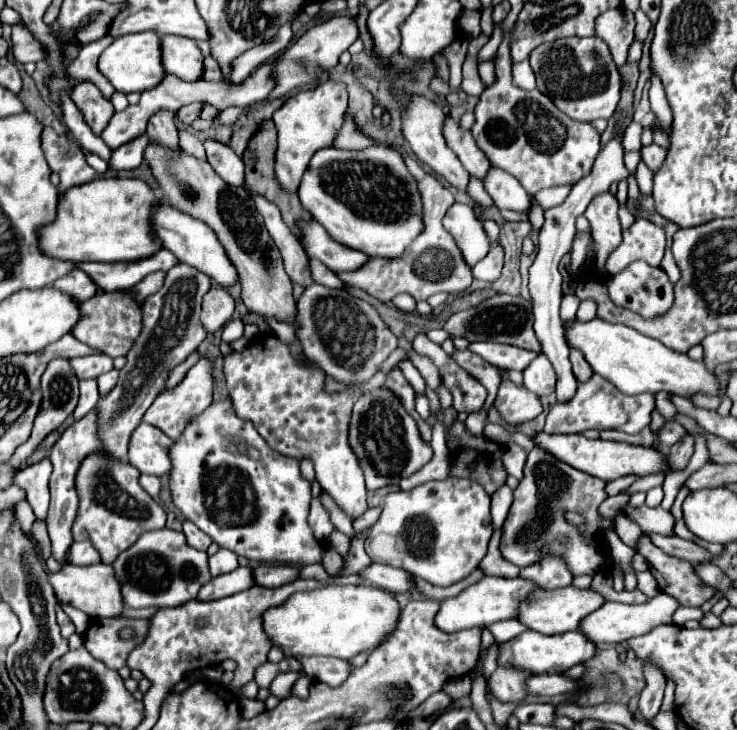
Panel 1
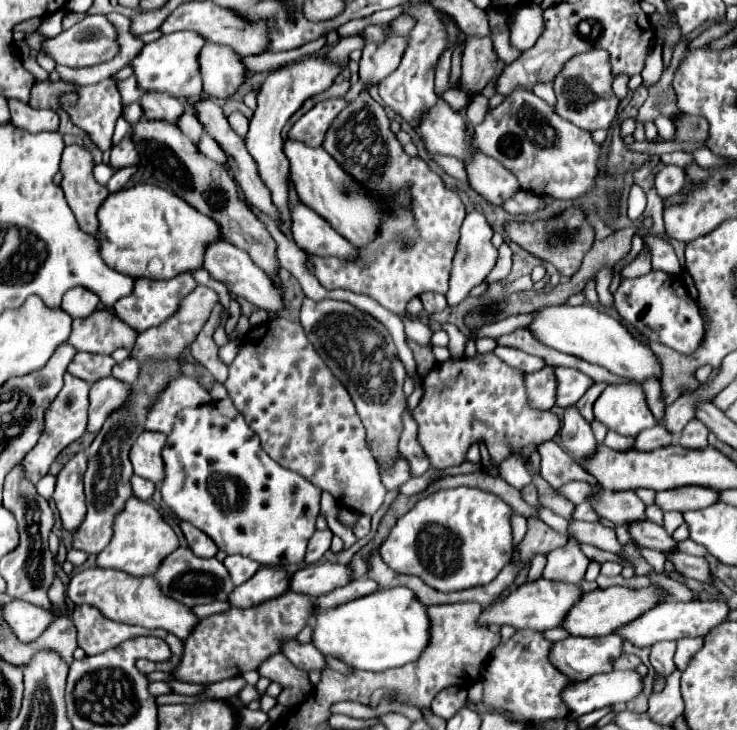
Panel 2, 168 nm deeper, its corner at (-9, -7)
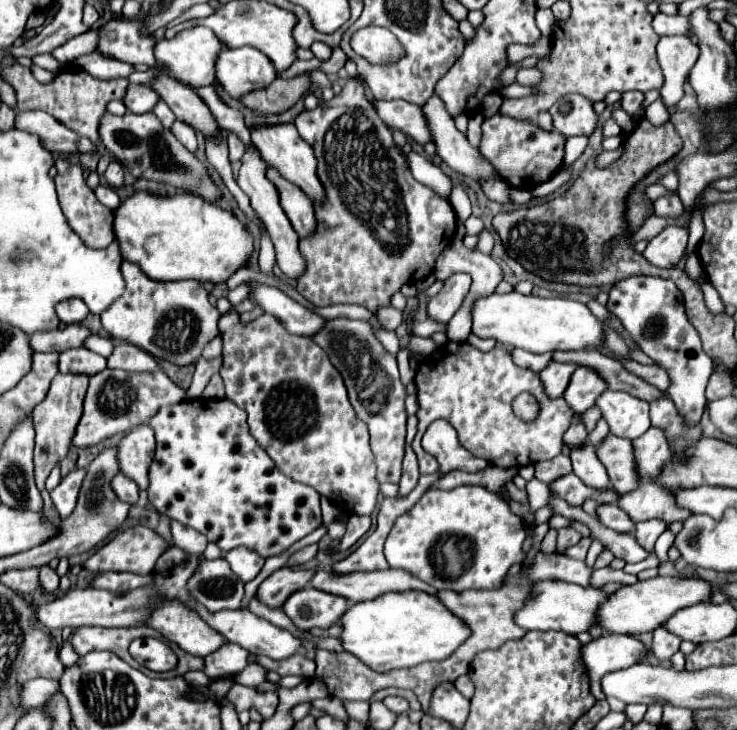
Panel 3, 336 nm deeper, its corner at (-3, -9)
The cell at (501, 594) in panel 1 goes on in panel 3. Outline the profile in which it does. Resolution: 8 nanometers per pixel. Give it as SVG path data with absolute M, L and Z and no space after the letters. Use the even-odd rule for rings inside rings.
M560 580L536 582L526 604L514 614L514 622L524 630L540 630L540 632L556 630L566 634L580 634L596 624L596 608L604 600L606 594L592 586L582 588L578 584L568 584Z

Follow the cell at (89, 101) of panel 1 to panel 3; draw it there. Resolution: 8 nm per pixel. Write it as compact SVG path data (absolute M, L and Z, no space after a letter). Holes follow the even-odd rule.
M14 64L10 70L2 70L2 76L14 86L18 108L20 110L44 110L62 122L66 128L74 130L78 136L86 136L94 144L100 142L100 120L106 114L106 106L112 100L122 100L126 96L128 80L98 80L92 78L88 72L60 72L50 84L40 84L30 68Z

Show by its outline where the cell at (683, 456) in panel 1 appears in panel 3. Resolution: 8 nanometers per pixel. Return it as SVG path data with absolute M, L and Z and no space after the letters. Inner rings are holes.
M630 276L610 288L606 308L622 320L624 328L642 348L642 352L656 360L670 374L672 384L668 388L668 396L674 400L678 414L684 418L684 424L688 428L698 426L706 404L704 390L712 374L712 358L702 350L700 336L686 318L684 298L678 286L664 278Z

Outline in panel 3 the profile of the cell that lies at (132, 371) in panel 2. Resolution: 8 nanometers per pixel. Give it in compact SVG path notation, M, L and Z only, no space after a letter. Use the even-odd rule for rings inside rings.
M118 342L112 356L108 358L108 368L118 368L124 372L156 372L162 370L160 362L146 350L128 344Z

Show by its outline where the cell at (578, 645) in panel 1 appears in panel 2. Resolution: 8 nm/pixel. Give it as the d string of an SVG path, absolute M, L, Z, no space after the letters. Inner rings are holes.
M614 634L600 638L570 636L562 642L556 642L550 652L552 664L576 682L588 680L594 674L612 672L612 664L620 656L622 640Z

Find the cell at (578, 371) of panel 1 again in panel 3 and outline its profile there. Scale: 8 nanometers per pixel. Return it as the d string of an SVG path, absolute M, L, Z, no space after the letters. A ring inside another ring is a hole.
M574 414L572 424L570 424L570 428L566 430L566 434L564 434L564 442L566 442L568 446L580 446L582 442L586 442L586 438L588 438L588 434L586 434L584 422L582 422L582 418L580 418L578 414Z

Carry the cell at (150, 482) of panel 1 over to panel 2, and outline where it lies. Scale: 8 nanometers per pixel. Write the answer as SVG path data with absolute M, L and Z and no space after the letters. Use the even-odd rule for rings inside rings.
M132 476L132 480L130 480L130 484L132 484L132 492L136 494L136 498L138 500L150 500L150 496L154 494L154 484L150 482L150 480L144 480L144 478L140 478L140 476Z

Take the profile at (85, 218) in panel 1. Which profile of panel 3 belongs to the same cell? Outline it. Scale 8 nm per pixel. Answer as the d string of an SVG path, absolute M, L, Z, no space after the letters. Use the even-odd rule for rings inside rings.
M138 190L114 210L114 236L120 244L122 260L134 262L152 280L198 280L198 282L224 282L238 268L246 264L252 254L252 236L236 216L222 210L212 202L204 202L192 194L160 196L150 190Z

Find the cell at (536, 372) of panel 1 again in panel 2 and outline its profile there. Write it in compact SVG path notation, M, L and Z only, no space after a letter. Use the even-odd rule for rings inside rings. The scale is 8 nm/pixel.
M556 368L556 380L558 380L556 404L560 408L574 406L584 396L584 392L594 384L590 376L584 376L576 368Z

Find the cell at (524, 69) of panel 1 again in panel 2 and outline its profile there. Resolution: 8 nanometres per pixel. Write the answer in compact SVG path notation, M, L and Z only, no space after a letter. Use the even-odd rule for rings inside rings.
M536 84L534 86L534 94L538 96L538 98L542 98L546 104L556 104L556 96L554 96L554 90L552 90L552 86L550 84Z

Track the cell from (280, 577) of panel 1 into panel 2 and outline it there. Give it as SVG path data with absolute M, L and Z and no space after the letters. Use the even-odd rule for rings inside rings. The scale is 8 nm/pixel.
M332 562L310 564L292 574L292 592L302 592L308 596L322 596L352 580L354 580L352 568L348 566L332 564Z

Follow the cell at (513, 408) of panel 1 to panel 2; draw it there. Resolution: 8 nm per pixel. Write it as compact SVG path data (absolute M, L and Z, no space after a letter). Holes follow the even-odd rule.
M544 366L538 372L526 374L526 392L534 408L550 410L556 404L554 366Z

